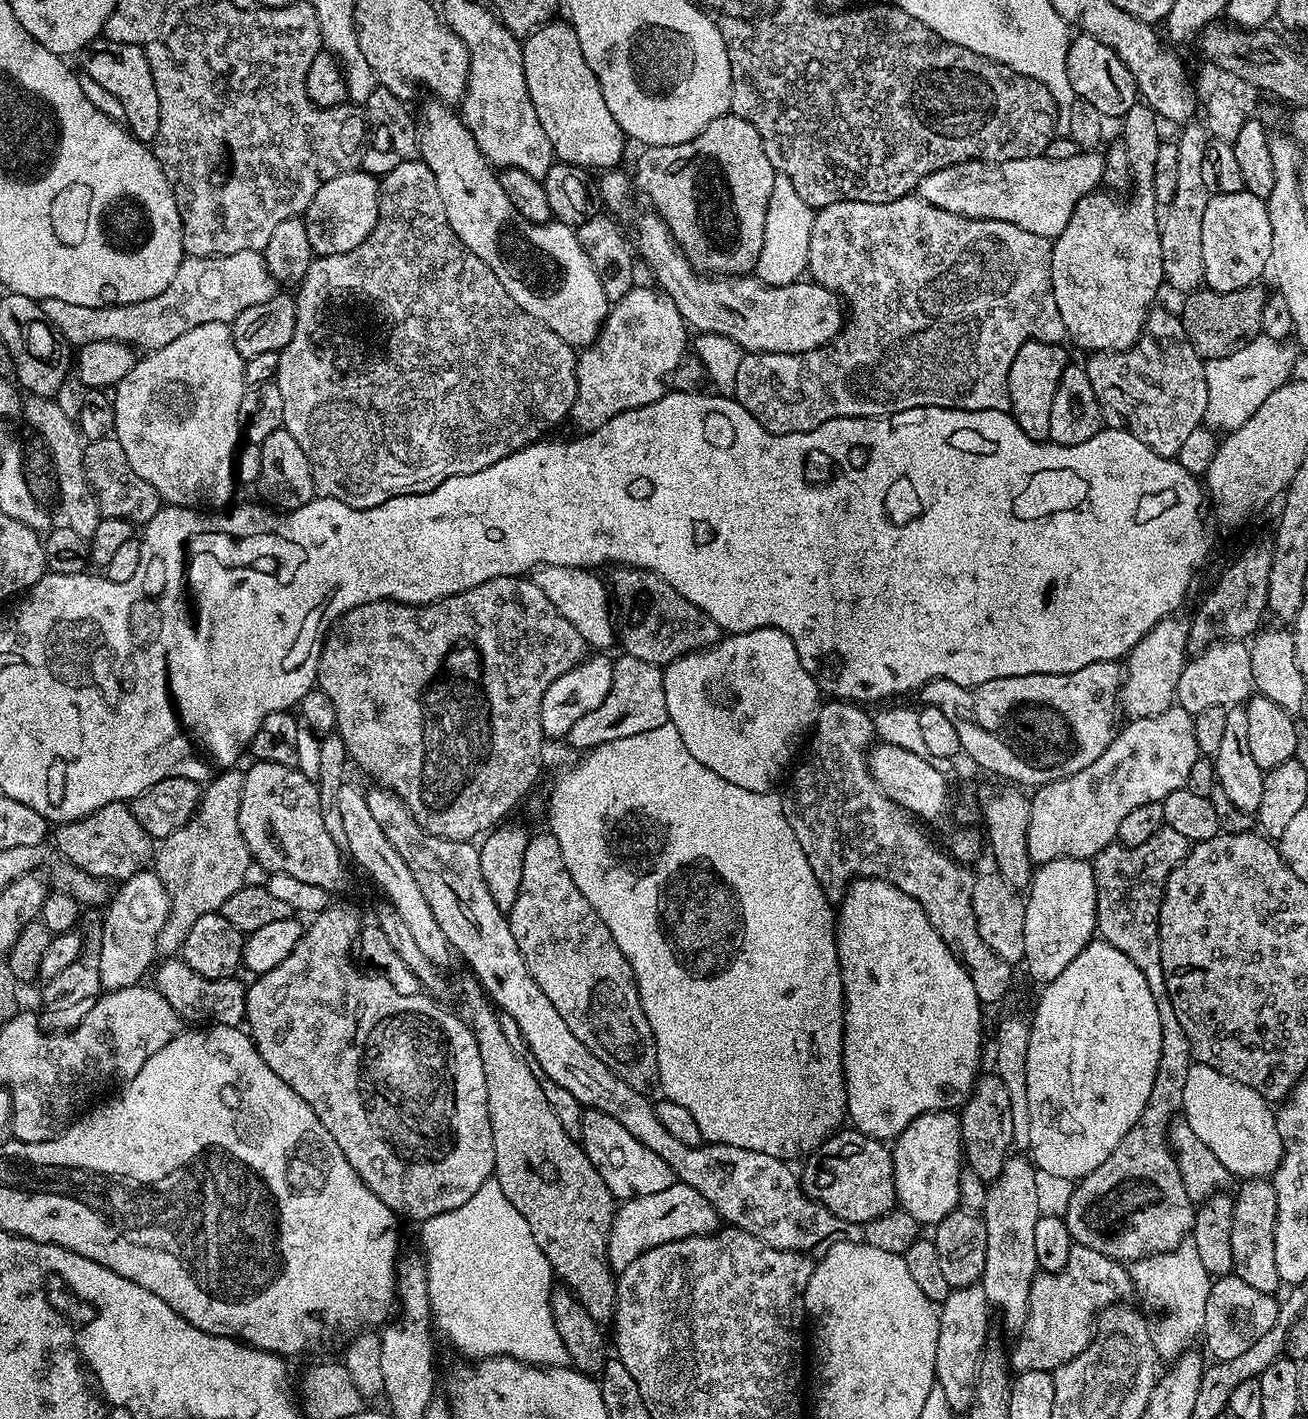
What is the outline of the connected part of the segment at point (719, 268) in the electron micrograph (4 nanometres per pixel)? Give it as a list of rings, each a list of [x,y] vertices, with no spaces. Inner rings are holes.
[[[729,114],[714,118],[714,122],[710,122],[710,126],[706,126],[706,130],[702,130],[702,134],[698,134],[690,142],[682,142],[674,146],[648,146],[641,152],[644,153],[636,160],[636,176],[634,172],[635,191],[639,195],[641,192],[653,204],[649,205],[656,215],[664,220],[670,234],[680,244],[684,256],[692,263],[692,267],[701,274],[717,278],[751,273],[758,262],[758,254],[762,254],[762,238],[766,234],[766,206],[770,202],[770,190],[774,190],[774,178],[778,175],[776,169],[772,167],[770,158],[766,158],[766,150],[762,146],[762,138],[758,130],[754,130],[754,126],[750,126],[750,122],[746,122],[742,117]]]

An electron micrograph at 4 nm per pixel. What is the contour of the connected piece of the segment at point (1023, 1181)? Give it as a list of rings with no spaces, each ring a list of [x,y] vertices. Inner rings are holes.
[[[1009,1155],[1008,1161],[1002,1166],[1002,1174],[998,1174],[998,1178],[988,1184],[988,1197],[982,1213],[982,1219],[986,1226],[986,1266],[982,1283],[989,1305],[995,1311],[996,1308],[1000,1311],[1001,1322],[1012,1331],[1012,1334],[1019,1333],[1020,1329],[1024,1327],[1025,1321],[1028,1320],[1030,1286],[1038,1271],[1034,1258],[1034,1225],[1038,1223],[1038,1218],[1041,1215],[1038,1210],[1036,1187],[1034,1187],[1037,1171],[1036,1165],[1027,1155]]]

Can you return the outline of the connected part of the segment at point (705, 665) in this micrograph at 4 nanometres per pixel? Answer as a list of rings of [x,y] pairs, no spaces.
[[[777,628],[725,635],[712,648],[691,652],[670,662],[663,673],[668,723],[682,734],[686,750],[690,750],[706,770],[718,774],[718,778],[726,778],[726,782],[734,782],[734,786],[742,786],[742,790],[751,792],[775,789],[776,779],[789,771],[800,739],[802,744],[811,733],[822,703],[820,688],[814,678],[806,674],[806,666],[802,666],[794,642]]]

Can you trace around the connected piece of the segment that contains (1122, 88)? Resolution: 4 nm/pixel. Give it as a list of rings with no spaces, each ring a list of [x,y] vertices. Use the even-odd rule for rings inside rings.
[[[1083,34],[1071,37],[1066,54],[1066,74],[1077,97],[1090,102],[1090,106],[1096,107],[1098,114],[1106,118],[1123,118],[1138,103],[1134,74],[1130,74],[1126,62],[1122,62],[1106,42],[1098,42],[1098,38]]]

